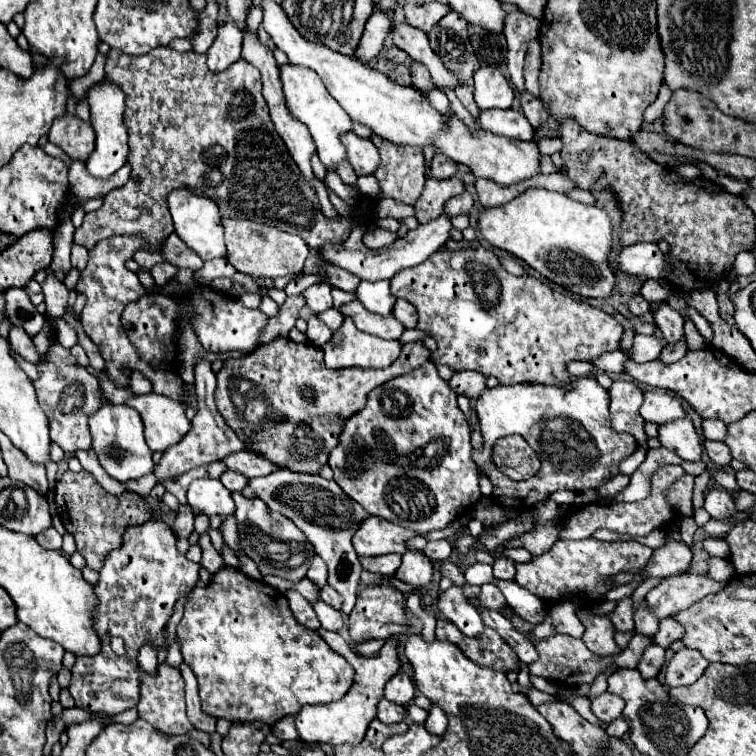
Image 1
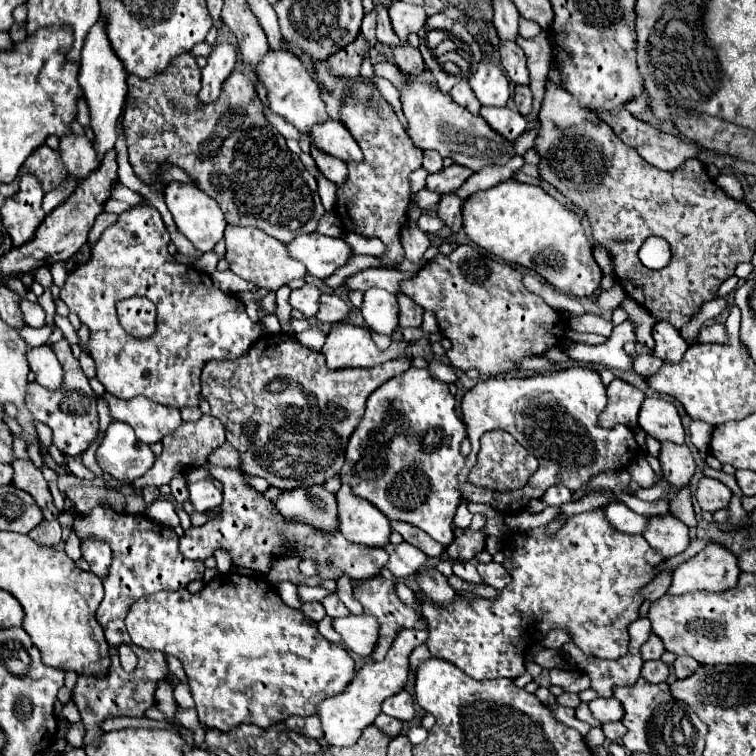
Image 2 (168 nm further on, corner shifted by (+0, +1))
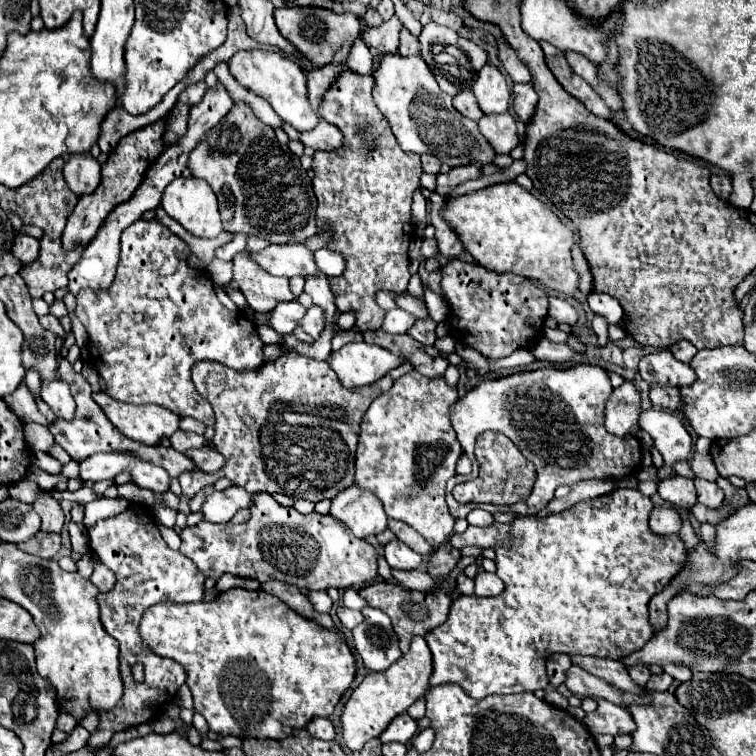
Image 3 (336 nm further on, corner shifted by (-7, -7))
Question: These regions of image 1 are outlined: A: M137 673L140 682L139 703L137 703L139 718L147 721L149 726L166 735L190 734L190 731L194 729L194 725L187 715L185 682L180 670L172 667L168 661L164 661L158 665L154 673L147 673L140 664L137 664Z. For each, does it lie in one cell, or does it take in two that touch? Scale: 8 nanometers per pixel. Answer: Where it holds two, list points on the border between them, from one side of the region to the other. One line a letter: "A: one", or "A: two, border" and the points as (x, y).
A: one

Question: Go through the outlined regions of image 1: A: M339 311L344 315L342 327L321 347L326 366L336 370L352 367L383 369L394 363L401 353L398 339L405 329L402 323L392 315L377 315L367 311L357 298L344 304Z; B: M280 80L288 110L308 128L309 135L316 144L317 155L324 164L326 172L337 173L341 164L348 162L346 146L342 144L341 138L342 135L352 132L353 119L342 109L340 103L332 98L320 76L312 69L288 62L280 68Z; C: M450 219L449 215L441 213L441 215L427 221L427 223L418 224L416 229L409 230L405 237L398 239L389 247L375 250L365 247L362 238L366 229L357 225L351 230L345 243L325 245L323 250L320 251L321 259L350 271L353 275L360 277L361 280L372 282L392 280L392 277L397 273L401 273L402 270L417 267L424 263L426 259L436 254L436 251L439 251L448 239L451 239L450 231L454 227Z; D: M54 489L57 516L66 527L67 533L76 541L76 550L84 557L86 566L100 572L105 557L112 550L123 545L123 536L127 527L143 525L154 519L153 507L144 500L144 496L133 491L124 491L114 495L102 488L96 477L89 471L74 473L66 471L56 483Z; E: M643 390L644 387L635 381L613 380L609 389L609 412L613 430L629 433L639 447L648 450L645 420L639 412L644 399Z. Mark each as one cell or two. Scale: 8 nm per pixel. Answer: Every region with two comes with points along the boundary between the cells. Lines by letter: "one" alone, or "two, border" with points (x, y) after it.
A: two, border (344, 316), (350, 317), (361, 330), (386, 339), (397, 340)
B: one
C: one
D: one
E: one

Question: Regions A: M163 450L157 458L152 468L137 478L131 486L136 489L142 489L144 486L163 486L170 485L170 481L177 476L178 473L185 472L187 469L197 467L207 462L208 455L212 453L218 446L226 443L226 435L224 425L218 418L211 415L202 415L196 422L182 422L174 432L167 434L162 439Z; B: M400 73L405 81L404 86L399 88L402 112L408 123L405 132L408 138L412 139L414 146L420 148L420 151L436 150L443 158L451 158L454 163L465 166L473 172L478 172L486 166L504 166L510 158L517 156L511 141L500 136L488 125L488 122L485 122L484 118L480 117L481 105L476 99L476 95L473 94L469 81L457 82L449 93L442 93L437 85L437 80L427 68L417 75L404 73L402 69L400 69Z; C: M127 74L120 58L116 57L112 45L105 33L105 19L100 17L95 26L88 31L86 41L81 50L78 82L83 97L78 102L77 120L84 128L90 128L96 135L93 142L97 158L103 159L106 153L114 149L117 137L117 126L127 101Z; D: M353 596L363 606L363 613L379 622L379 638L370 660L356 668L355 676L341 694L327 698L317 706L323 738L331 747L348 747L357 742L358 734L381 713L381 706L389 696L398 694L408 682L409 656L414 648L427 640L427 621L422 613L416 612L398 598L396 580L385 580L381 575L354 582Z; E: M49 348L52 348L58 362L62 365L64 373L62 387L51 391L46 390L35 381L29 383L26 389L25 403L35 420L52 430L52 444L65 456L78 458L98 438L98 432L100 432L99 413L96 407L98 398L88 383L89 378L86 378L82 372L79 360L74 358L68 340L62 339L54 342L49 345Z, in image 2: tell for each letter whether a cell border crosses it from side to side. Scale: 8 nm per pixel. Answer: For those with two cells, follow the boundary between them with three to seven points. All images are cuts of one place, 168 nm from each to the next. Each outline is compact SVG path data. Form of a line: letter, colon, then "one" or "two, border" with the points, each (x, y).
A: one
B: two, border (449, 93), (457, 103), (463, 105), (470, 112), (478, 114)
C: two, border (84, 97), (88, 107), (89, 124), (91, 126)
D: two, border (426, 629), (402, 629), (395, 636), (382, 659), (370, 660)
E: one

